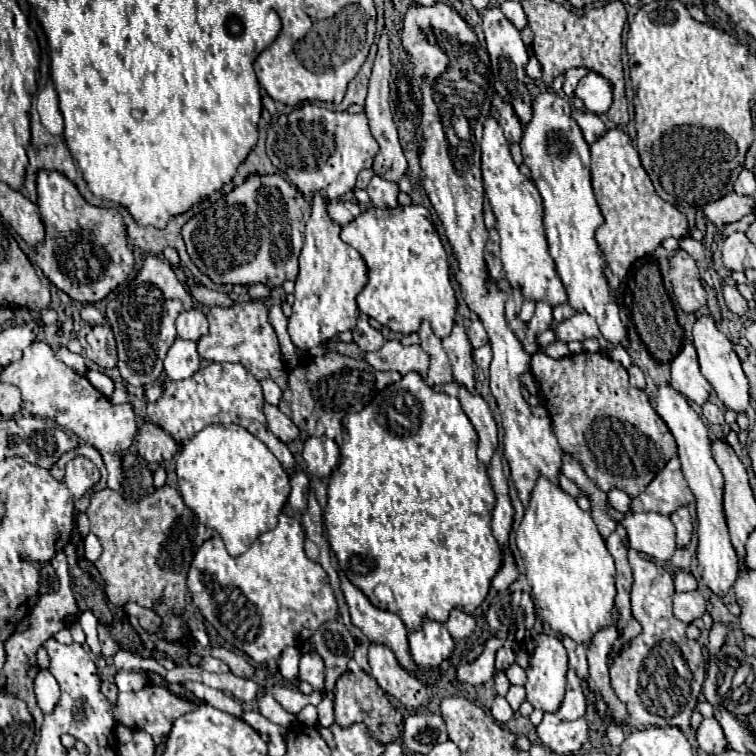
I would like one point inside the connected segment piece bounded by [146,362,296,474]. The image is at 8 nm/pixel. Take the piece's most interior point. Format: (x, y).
(222, 392)

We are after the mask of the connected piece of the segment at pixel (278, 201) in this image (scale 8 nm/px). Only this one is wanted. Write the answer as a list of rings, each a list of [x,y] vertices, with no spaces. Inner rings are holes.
[[[280,174],[248,176],[230,194],[210,202],[208,208],[192,216],[182,236],[192,262],[216,284],[268,284],[280,286],[298,274],[298,254],[304,244],[304,224],[310,204]],[[252,254],[248,262],[242,258]]]

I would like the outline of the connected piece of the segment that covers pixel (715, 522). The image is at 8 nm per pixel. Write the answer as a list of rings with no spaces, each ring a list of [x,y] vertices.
[[[660,384],[656,390],[656,400],[654,400],[654,410],[658,416],[666,422],[670,428],[676,444],[678,444],[678,458],[682,462],[682,472],[684,478],[690,486],[690,490],[696,496],[696,506],[698,506],[698,572],[702,582],[718,596],[728,594],[732,584],[736,582],[738,576],[738,558],[736,552],[730,544],[728,538],[728,528],[726,520],[722,514],[722,474],[720,468],[716,466],[712,452],[710,452],[710,438],[708,438],[708,428],[704,426],[702,418],[692,410],[692,406],[686,402],[686,398],[674,390],[670,384]]]

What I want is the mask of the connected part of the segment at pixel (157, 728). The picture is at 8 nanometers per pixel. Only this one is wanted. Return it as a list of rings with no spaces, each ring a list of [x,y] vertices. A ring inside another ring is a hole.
[[[103,680],[101,692],[110,700],[112,714],[118,724],[124,724],[132,730],[146,730],[156,744],[160,744],[168,736],[176,718],[180,718],[182,714],[194,708],[192,702],[186,702],[160,686],[144,686],[142,690],[136,690],[136,692],[120,692],[115,683]]]

